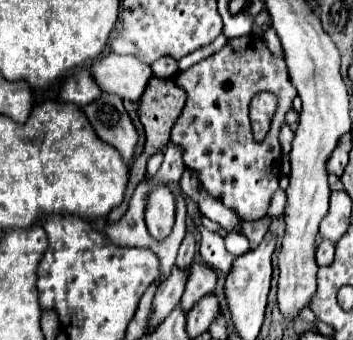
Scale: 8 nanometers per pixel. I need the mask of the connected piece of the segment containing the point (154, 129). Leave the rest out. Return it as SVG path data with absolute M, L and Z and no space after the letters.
M152 77L150 83L146 85L146 91L142 93L142 103L138 103L138 117L144 125L144 131L146 131L146 143L144 143L144 151L134 159L132 163L132 169L130 169L130 181L128 181L128 187L124 194L122 203L114 208L107 216L107 220L110 223L119 221L128 209L130 201L130 195L134 193L134 189L146 179L146 161L162 151L166 145L168 145L168 137L170 137L170 131L178 119L178 115L182 113L182 107L186 103L186 91L182 91L178 85L174 85L172 79L158 79L158 77Z

